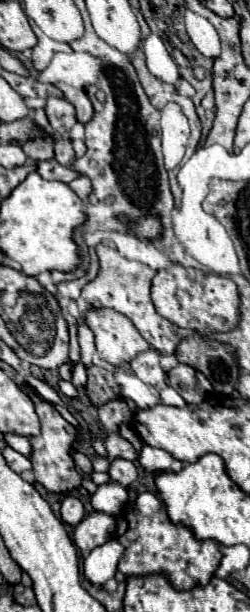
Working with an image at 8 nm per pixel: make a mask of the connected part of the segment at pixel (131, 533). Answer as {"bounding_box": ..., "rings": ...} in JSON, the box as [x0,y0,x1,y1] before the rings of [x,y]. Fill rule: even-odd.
{"bounding_box":[115,492,223,590],"rings":[[[151,492],[139,494],[133,508],[117,518],[115,534],[125,548],[125,554],[119,560],[121,574],[125,574],[127,578],[165,574],[175,590],[207,586],[223,558],[221,548],[215,540],[197,540],[189,528],[173,524],[165,512],[163,502]]]}

